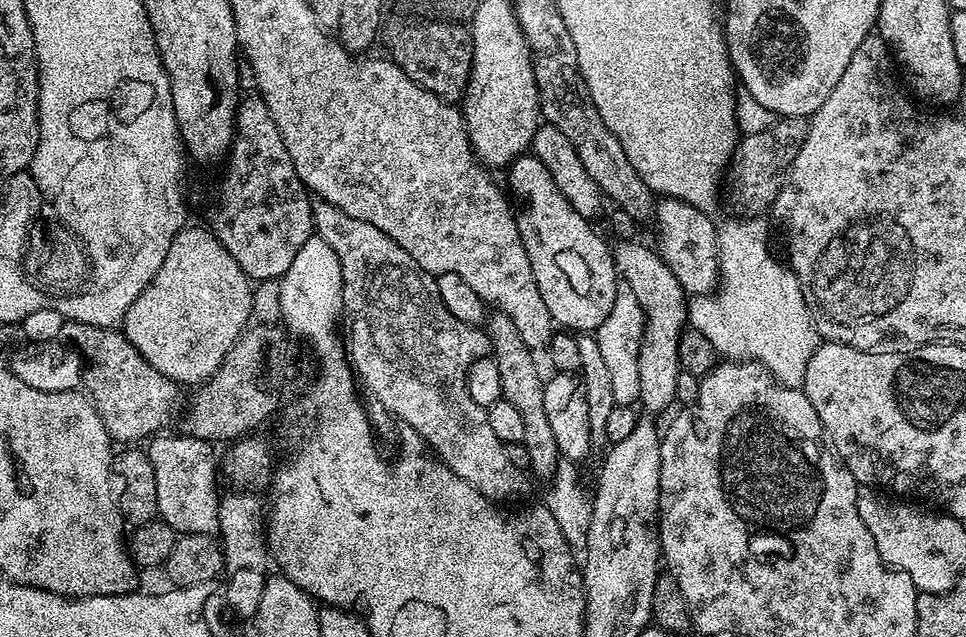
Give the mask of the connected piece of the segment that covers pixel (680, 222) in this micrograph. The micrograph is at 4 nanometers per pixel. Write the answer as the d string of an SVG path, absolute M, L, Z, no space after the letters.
M664 198L657 203L654 213L654 225L660 231L660 244L658 251L660 256L674 270L674 278L683 286L685 293L692 298L704 298L717 287L720 280L720 257L716 255L716 233L718 231L717 221L712 221L713 217L707 212L698 210L681 200Z

